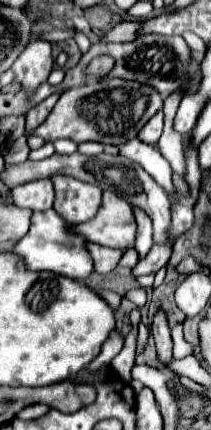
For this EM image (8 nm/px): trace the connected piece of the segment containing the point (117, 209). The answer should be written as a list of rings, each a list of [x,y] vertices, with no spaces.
[[[111,191],[103,193],[103,203],[97,215],[91,221],[75,225],[73,229],[91,243],[99,243],[103,247],[121,251],[135,249],[137,221],[133,217],[133,209],[125,199]]]

